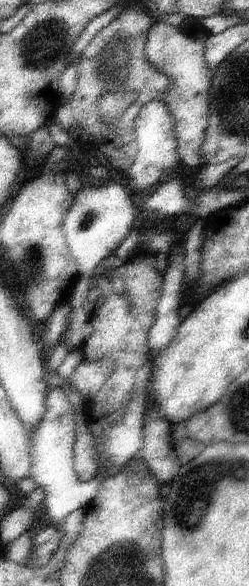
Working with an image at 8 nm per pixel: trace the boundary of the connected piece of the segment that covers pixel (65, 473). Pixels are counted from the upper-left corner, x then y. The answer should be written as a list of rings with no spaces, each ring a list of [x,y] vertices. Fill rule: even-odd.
[[[50,387],[48,395],[46,395],[46,413],[44,413],[40,425],[36,425],[34,431],[30,433],[30,445],[32,445],[30,479],[34,479],[34,483],[46,491],[40,507],[46,513],[50,525],[62,525],[64,519],[74,509],[88,507],[92,503],[92,499],[98,495],[100,483],[102,483],[100,475],[96,475],[90,481],[82,481],[74,471],[74,445],[76,445],[74,407],[62,389]]]

